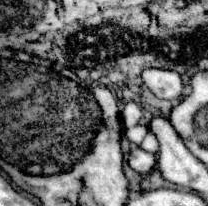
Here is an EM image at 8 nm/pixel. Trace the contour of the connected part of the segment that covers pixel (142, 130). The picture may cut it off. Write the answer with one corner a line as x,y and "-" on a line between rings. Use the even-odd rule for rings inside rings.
135,125
135,127
131,127
131,129
125,131
127,139
129,139
131,143
135,143
135,145
141,145
141,141
143,141
143,137
145,137
147,133
149,133
149,127
147,127
147,125

